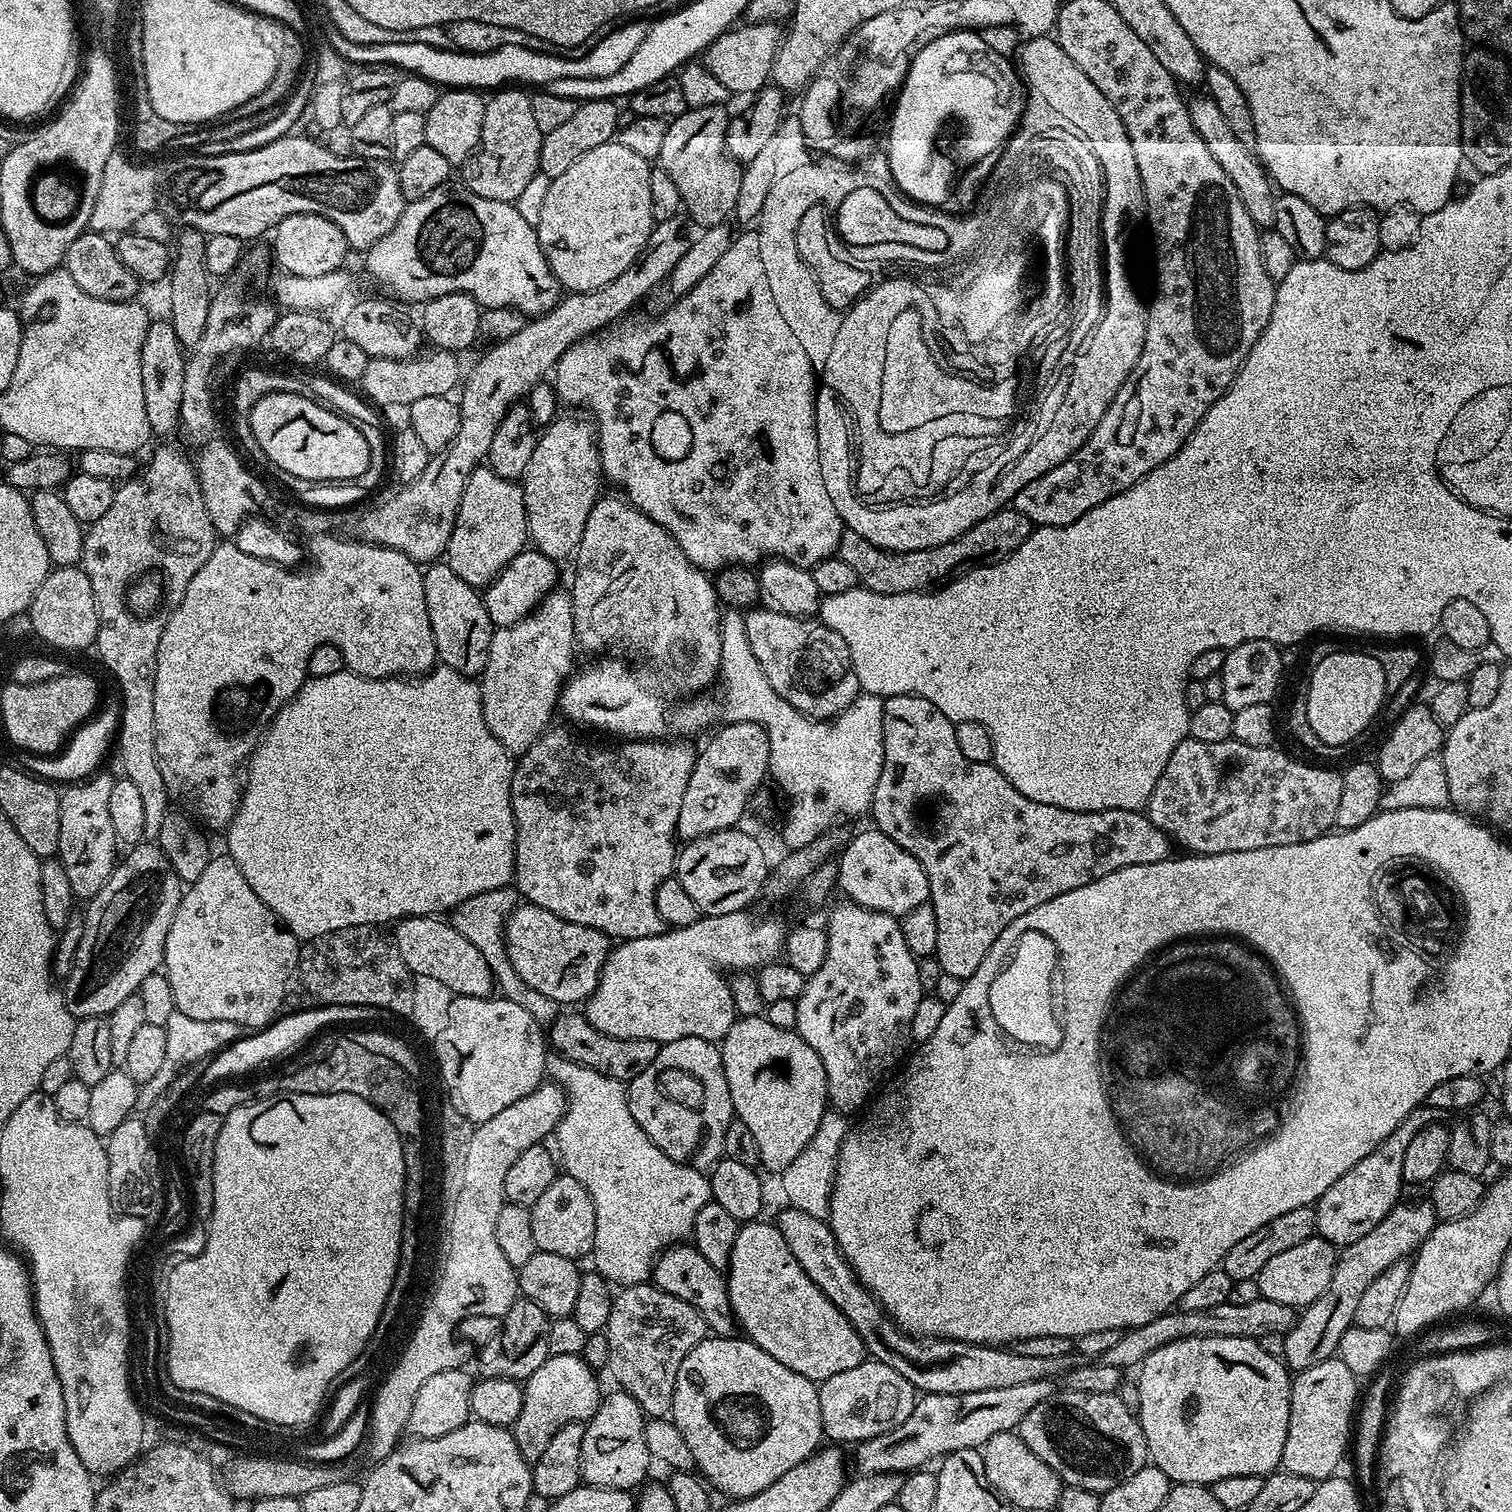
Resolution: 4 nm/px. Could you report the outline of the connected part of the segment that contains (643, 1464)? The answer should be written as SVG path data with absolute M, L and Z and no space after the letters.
M615 1390L603 1397L600 1402L600 1409L584 1424L582 1434L582 1466L580 1475L585 1485L594 1488L622 1488L625 1490L636 1490L649 1479L648 1467L654 1464L644 1425L646 1417L644 1411L638 1406L638 1402L629 1392Z

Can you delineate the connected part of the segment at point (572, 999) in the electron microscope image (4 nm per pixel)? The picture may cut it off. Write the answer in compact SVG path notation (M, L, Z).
M527 902L513 908L506 920L503 934L508 961L512 963L514 970L522 978L522 982L526 982L526 986L534 986L538 994L546 994L546 998L553 1000L557 1006L576 1006L576 1003L579 1005L587 1001L598 986L600 972L604 969L604 960L610 951L609 937L603 932L594 930L590 926L566 922L558 918L558 914L550 914L550 910Z

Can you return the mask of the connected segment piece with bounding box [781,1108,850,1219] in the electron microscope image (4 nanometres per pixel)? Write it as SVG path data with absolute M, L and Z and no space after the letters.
M833 1108L827 1109L822 1121L814 1132L814 1137L806 1144L798 1158L781 1172L787 1191L789 1205L810 1214L811 1217L825 1219L829 1210L829 1198L835 1187L836 1166L840 1156L841 1144L850 1131L849 1117Z

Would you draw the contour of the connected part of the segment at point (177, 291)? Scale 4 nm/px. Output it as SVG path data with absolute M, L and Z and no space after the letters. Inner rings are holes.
M195 230L181 231L180 249L175 249L174 259L170 264L168 284L168 312L174 334L178 334L185 349L191 350L199 344L202 334L206 330L206 314L210 314L210 302L214 295L213 281L206 266L206 239L204 233Z

